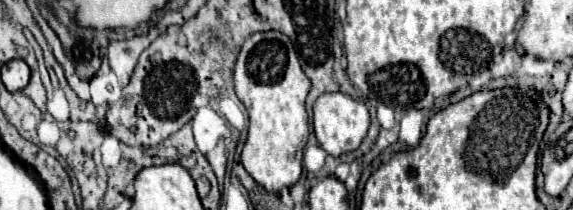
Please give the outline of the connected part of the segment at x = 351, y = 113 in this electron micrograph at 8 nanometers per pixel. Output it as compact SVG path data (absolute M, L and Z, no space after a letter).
M342 92L322 94L314 104L314 134L318 138L318 144L330 154L330 156L342 156L346 152L352 152L360 146L370 126L370 114L364 102L354 100Z

